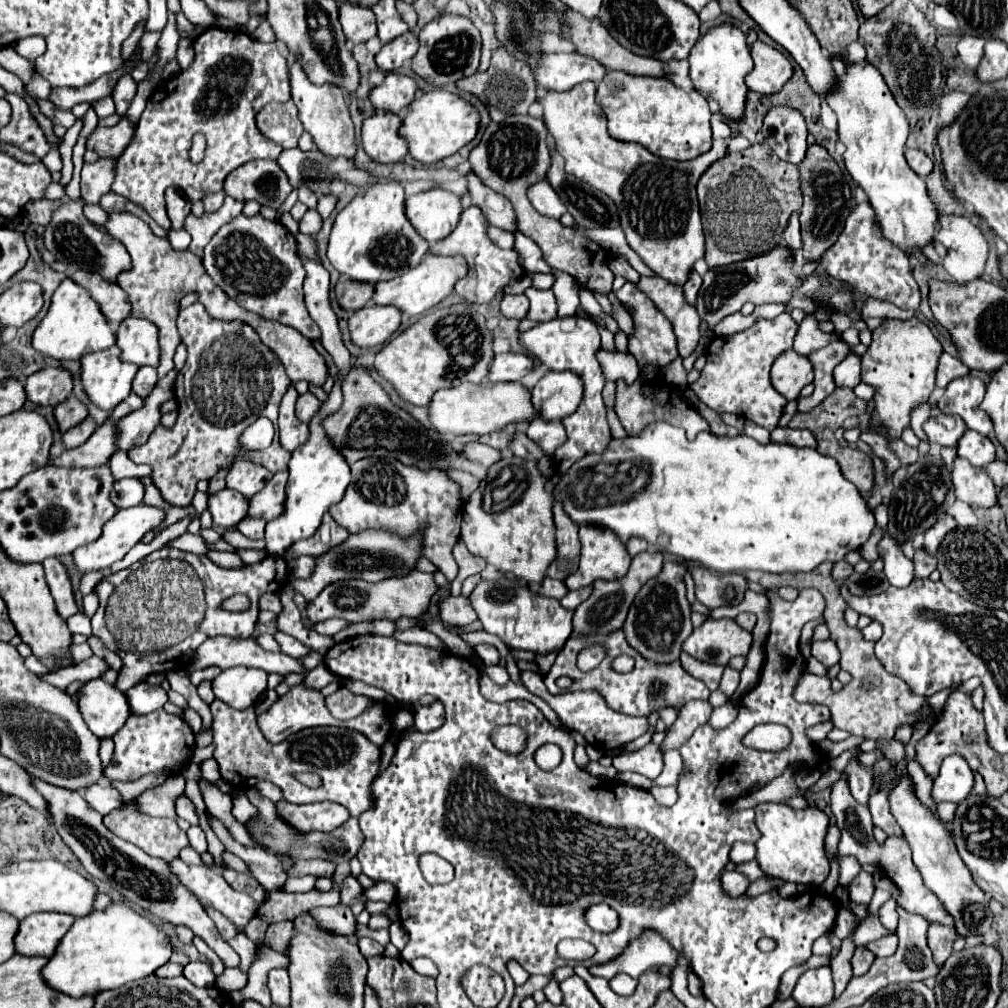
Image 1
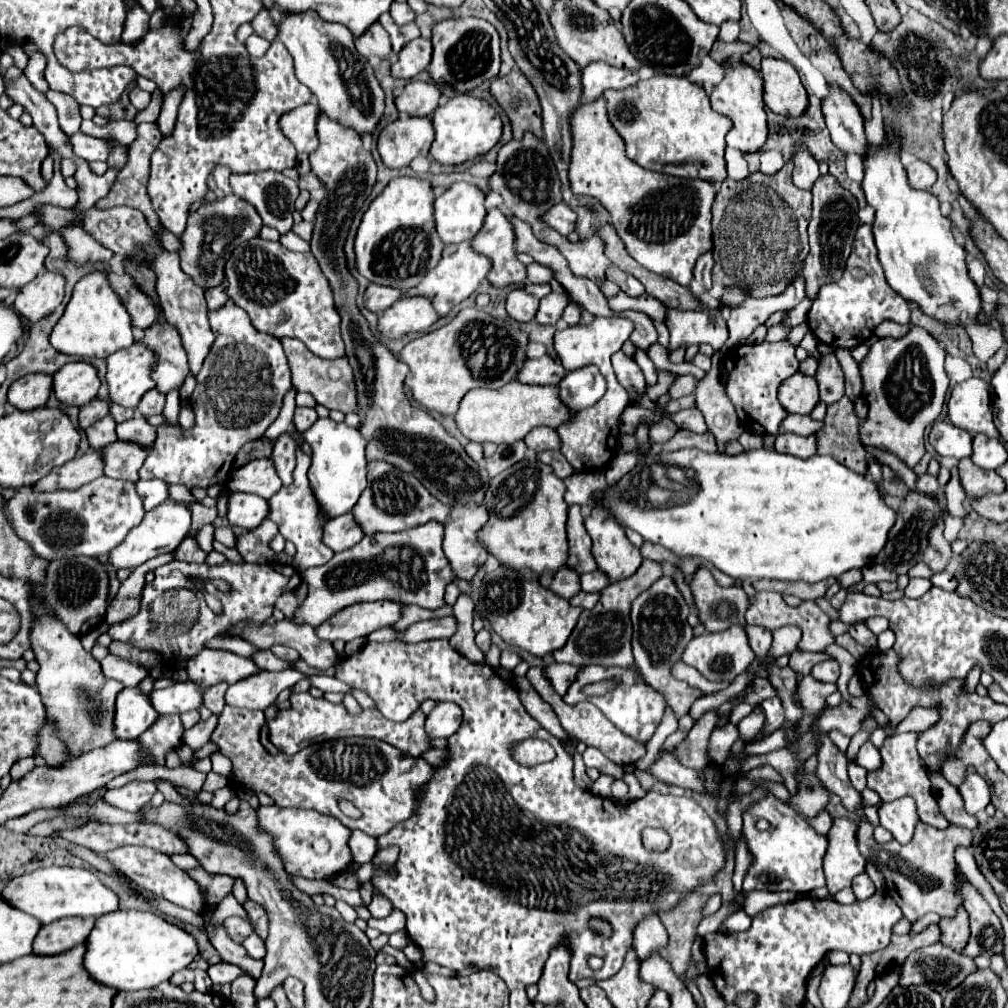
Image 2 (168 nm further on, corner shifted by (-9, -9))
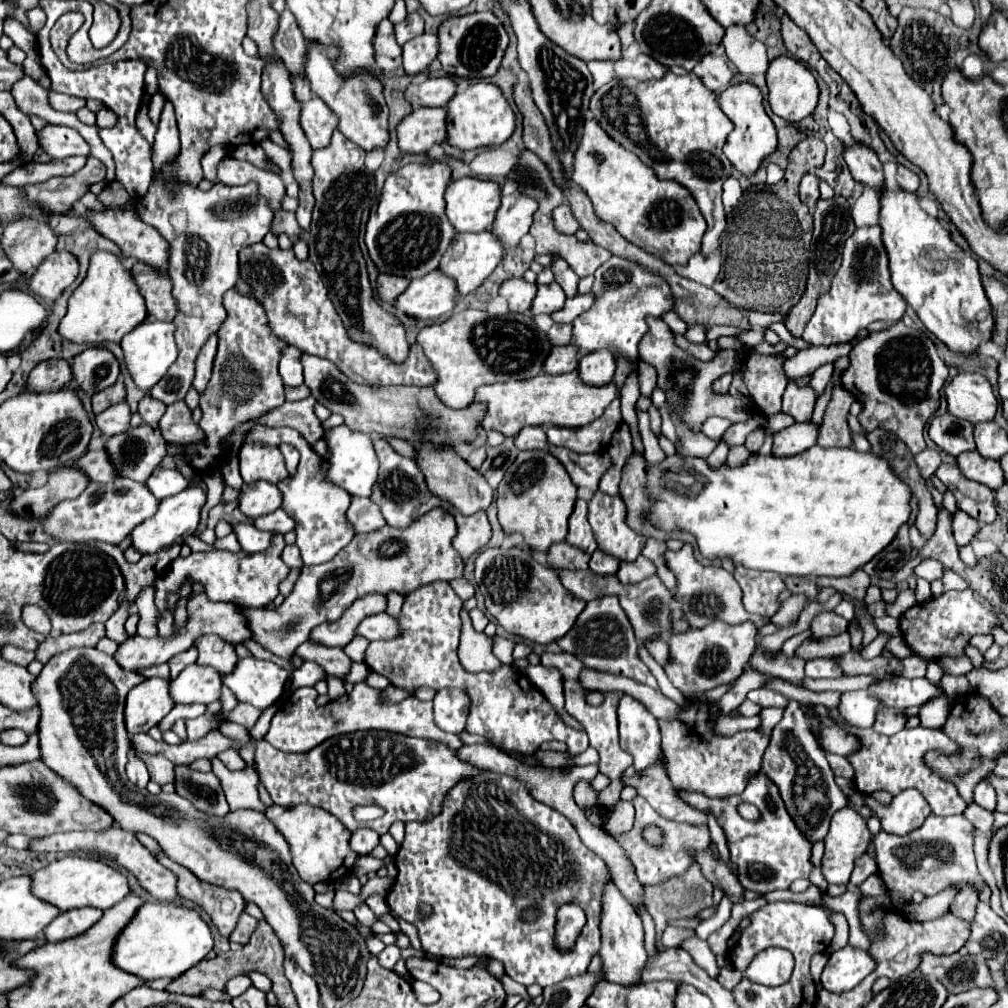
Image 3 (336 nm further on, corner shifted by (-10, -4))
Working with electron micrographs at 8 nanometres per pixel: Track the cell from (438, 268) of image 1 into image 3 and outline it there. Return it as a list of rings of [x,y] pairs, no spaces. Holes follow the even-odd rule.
[[[484,230],[480,234],[468,234],[468,232],[460,232],[456,234],[452,246],[448,248],[448,252],[442,256],[440,262],[440,270],[448,276],[452,276],[458,282],[458,290],[462,296],[470,294],[472,290],[476,290],[490,274],[492,270],[500,264],[504,256],[504,246],[500,242],[500,238],[496,234],[492,234],[490,230]]]

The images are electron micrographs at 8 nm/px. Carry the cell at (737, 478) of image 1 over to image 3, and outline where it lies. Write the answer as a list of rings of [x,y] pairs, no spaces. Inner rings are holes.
[[[812,446],[790,458],[754,454],[744,466],[728,468],[724,464],[718,470],[712,470],[702,458],[672,456],[648,470],[648,490],[656,498],[650,510],[650,522],[662,530],[690,532],[700,552],[710,560],[728,556],[736,564],[754,570],[770,570],[780,576],[850,576],[894,540],[898,528],[910,518],[912,498],[910,486],[892,472],[886,458],[854,448],[822,446]],[[676,468],[706,476],[706,492],[702,490],[694,498],[688,498],[666,488],[664,472],[676,472]]]

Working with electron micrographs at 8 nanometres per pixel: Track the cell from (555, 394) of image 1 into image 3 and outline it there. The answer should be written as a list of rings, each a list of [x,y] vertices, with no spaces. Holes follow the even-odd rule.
[[[606,348],[592,350],[592,354],[586,354],[578,366],[580,378],[590,386],[608,384],[614,376],[614,370],[616,370],[616,360]]]

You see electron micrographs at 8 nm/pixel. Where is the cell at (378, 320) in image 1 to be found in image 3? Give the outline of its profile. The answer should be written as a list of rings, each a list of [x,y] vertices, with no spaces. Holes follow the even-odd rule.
[[[432,270],[422,278],[410,282],[410,286],[396,298],[396,308],[408,316],[434,320],[446,312],[452,312],[456,304],[456,280],[440,270]]]

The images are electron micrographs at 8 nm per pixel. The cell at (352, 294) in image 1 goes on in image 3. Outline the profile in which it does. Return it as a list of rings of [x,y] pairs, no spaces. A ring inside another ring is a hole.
[[[380,274],[376,280],[378,296],[382,302],[394,302],[406,288],[410,280],[404,276],[394,276],[394,274]]]

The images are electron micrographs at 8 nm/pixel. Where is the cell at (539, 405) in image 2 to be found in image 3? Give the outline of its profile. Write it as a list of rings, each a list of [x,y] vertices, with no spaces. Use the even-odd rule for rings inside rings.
[[[568,372],[560,376],[538,374],[536,378],[524,382],[498,382],[490,386],[482,386],[480,394],[476,394],[476,402],[488,402],[488,414],[484,416],[484,430],[498,430],[504,436],[516,436],[524,426],[568,426],[580,428],[596,418],[600,418],[614,398],[620,396],[616,382],[608,382],[604,386],[588,386],[580,382],[578,372]]]

